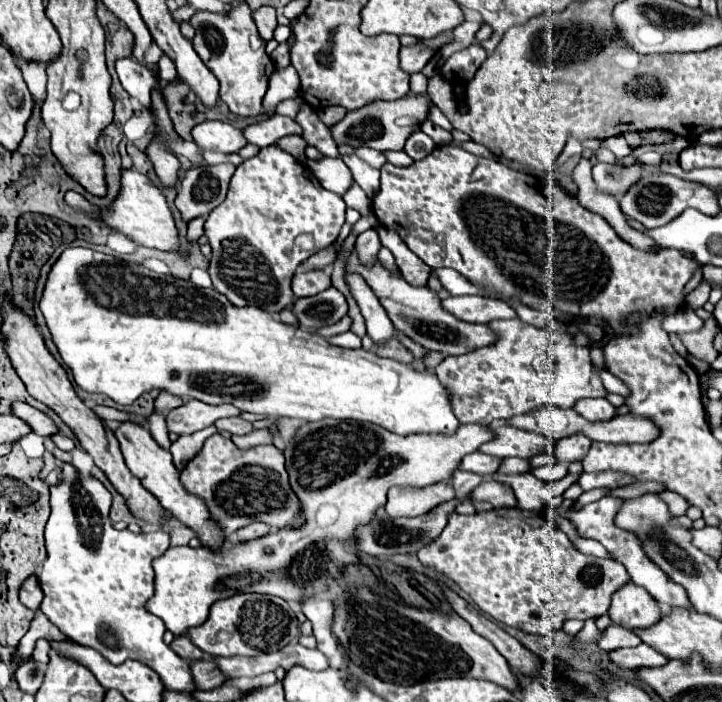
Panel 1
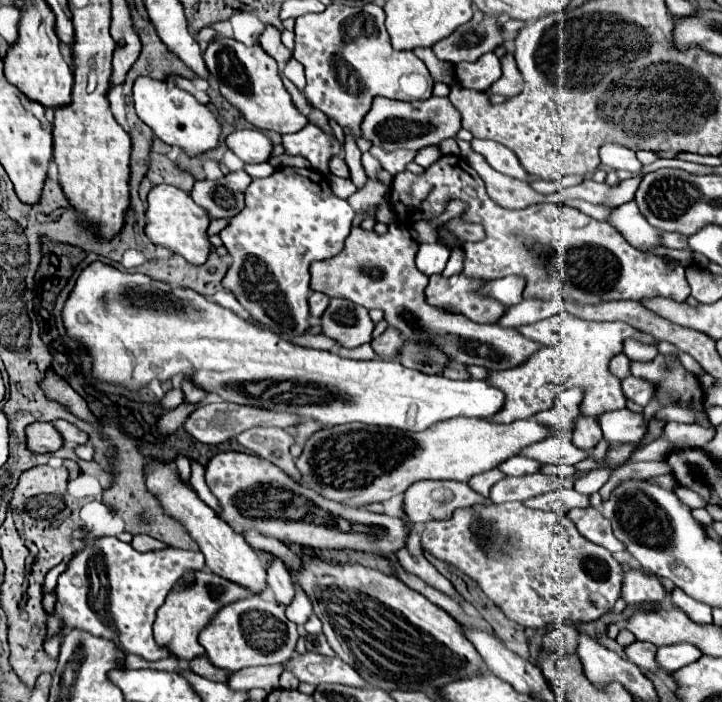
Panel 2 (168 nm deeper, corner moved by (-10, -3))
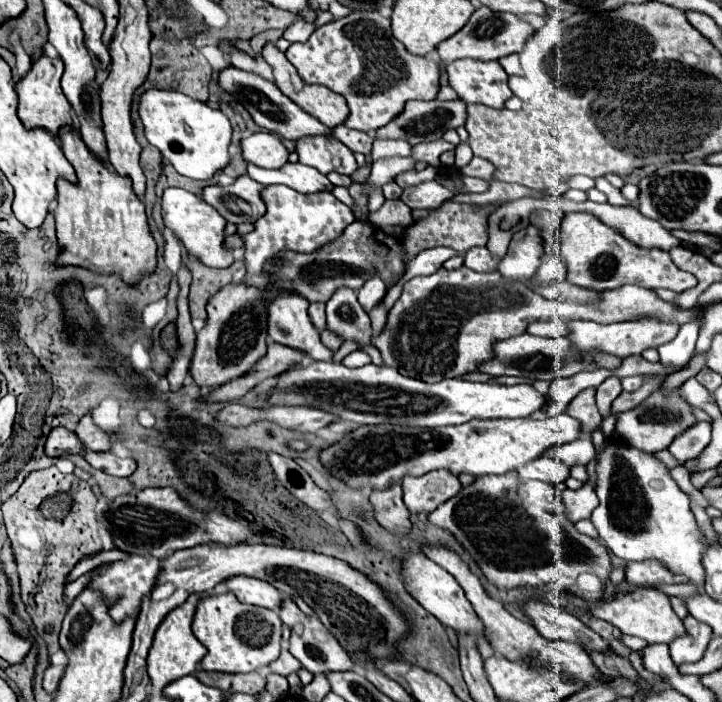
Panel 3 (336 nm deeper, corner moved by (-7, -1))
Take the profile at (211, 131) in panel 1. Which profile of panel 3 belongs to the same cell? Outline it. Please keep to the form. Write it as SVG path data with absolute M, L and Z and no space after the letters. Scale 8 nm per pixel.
M254 133L242 139L242 155L264 169L280 169L288 161L288 149L274 133Z

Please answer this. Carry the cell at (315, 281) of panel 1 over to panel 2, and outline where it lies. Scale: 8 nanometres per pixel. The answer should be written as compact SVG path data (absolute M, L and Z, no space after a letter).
M311 293L311 297L309 297L309 307L311 307L311 315L313 317L321 317L323 315L323 311L327 309L327 305L329 305L329 301L331 301L331 297L327 297L325 293Z

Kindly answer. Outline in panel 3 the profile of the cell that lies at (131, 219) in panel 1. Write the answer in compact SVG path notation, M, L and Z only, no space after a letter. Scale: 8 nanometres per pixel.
M166 189L162 197L162 209L166 211L164 215L166 227L178 235L178 239L184 243L190 255L198 257L208 267L230 267L234 263L232 249L224 245L226 219L212 205L208 205L202 197L192 195L184 189Z

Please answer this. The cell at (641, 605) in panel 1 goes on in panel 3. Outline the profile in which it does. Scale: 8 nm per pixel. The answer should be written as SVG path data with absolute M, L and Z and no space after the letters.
M646 559L626 565L626 581L636 587L654 587L658 583L686 583L688 579L684 579L684 575L668 571L668 567L664 567L662 563Z

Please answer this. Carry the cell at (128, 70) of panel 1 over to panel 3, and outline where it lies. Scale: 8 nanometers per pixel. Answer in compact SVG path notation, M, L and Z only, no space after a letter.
M150 89L138 105L140 119L146 127L146 139L162 153L162 157L184 177L208 181L214 173L230 163L228 147L232 143L232 125L220 109L212 109L178 91Z

